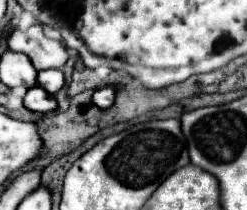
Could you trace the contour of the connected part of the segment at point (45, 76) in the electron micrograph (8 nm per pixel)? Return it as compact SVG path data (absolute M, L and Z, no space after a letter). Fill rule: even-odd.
M45 69L37 73L37 85L43 87L47 93L55 95L63 87L63 73L59 69Z

